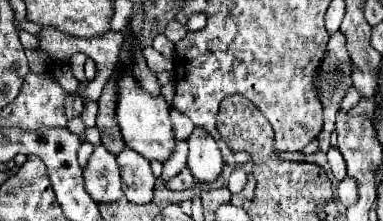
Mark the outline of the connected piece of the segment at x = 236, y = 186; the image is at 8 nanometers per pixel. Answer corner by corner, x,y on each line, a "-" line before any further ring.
236,166
236,168
232,170
232,174
230,174
228,190
230,190
230,192
240,192
240,190
244,188
244,184
246,184
246,172
244,172
240,166

